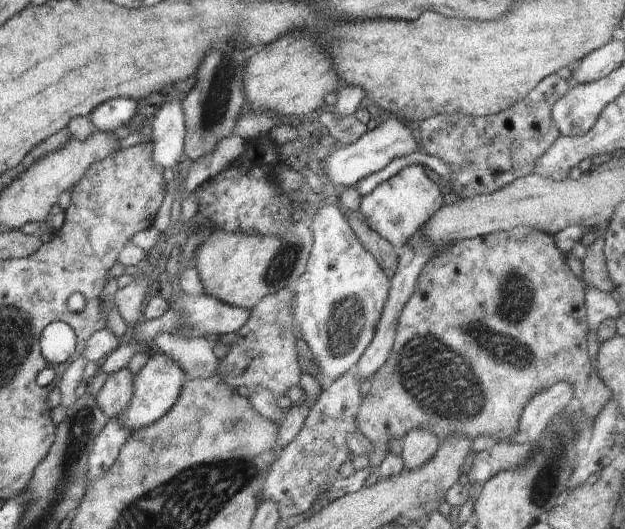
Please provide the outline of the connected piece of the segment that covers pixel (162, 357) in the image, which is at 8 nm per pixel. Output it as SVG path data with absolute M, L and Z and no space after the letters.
M159 350L155 355L149 356L147 363L143 365L139 373L134 377L133 399L127 405L127 409L121 413L121 421L129 429L133 429L133 432L135 429L151 425L153 421L163 417L177 403L183 387L182 382L188 377L179 363L162 351Z

